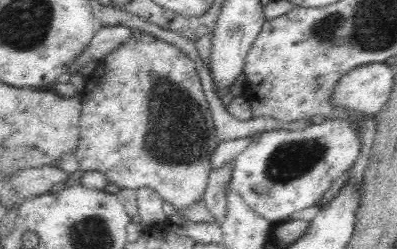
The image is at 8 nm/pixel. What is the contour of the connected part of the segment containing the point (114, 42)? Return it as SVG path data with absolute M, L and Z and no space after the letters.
M104 25L99 28L97 34L91 40L91 44L83 51L83 54L70 65L70 72L77 72L79 66L83 66L85 62L90 63L93 60L101 60L107 54L111 54L113 50L117 50L121 44L125 44L127 40L133 38L133 34L139 30L125 25L109 26Z

